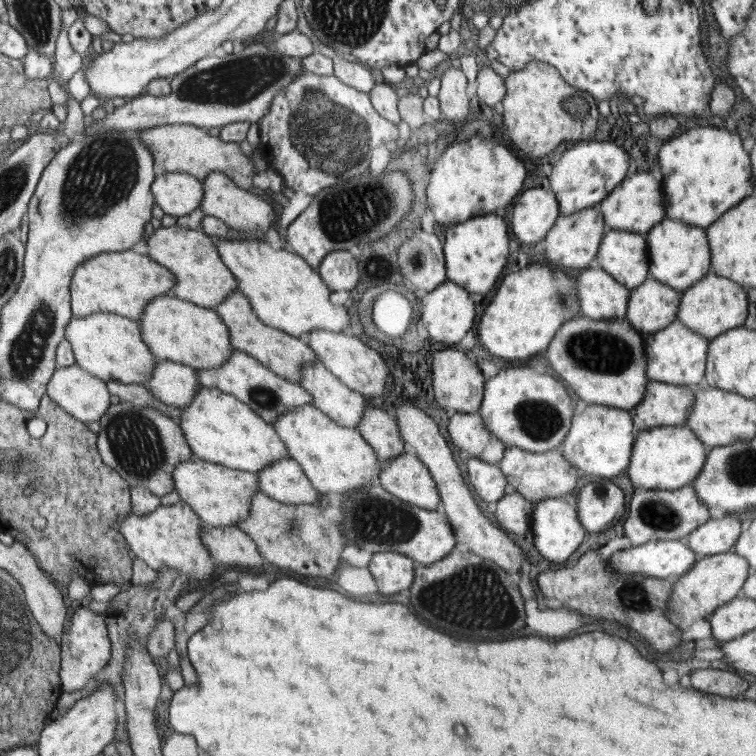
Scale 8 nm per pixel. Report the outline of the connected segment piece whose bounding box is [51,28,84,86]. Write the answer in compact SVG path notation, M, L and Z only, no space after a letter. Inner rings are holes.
M62 28L55 44L55 55L53 56L53 74L60 86L68 84L69 80L83 67L83 55L76 52L68 38L68 29Z

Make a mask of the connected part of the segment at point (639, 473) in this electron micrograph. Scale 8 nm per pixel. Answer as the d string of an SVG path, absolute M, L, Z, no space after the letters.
M685 425L655 427L638 435L627 468L628 480L645 490L676 490L690 485L701 474L707 458L708 449L692 429Z

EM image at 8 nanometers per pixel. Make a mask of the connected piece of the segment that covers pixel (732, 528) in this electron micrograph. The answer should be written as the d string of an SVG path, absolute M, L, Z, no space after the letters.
M728 514L718 520L710 519L686 536L687 544L700 558L708 554L722 554L732 550L741 535L741 519Z

